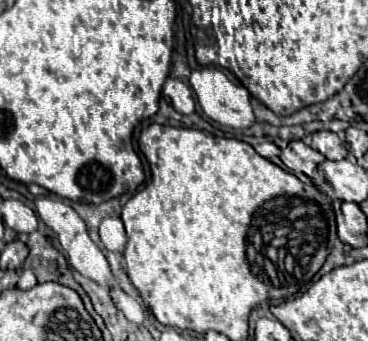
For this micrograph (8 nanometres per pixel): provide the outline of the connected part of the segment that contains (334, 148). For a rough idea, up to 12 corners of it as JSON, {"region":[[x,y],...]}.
{"region":[[333,131],[313,133],[311,147],[331,161],[347,157]]}

